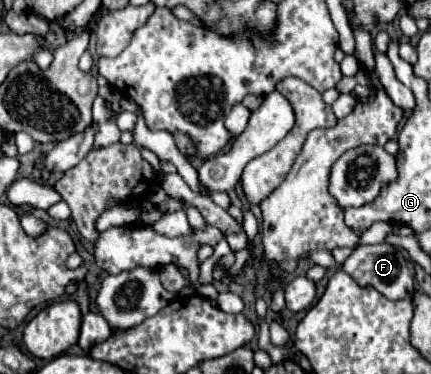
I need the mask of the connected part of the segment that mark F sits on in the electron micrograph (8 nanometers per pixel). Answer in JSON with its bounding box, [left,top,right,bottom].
[341,243,415,301]

